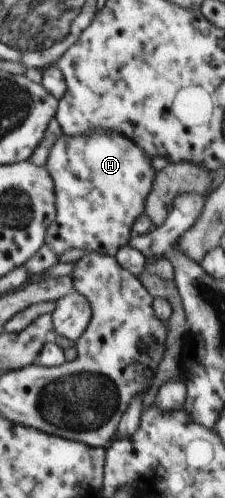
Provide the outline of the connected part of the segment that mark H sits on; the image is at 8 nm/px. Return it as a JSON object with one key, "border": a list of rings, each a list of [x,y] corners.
{"border":[[[97,130],[80,136],[59,136],[46,161],[56,191],[56,218],[48,227],[45,244],[53,248],[58,257],[72,249],[81,250],[84,254],[114,256],[119,249],[130,243],[132,225],[144,212],[144,203],[157,173],[151,160],[134,141],[113,132]]]}

